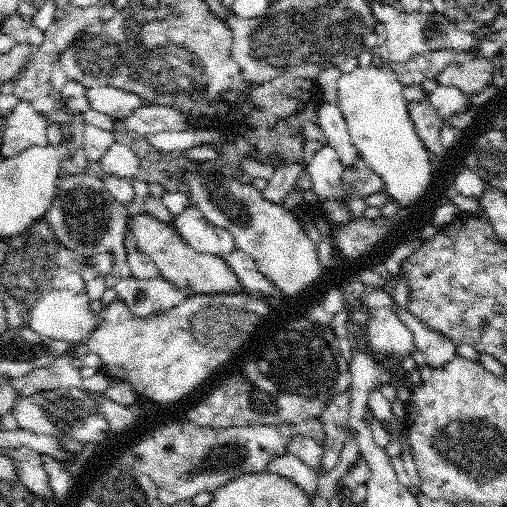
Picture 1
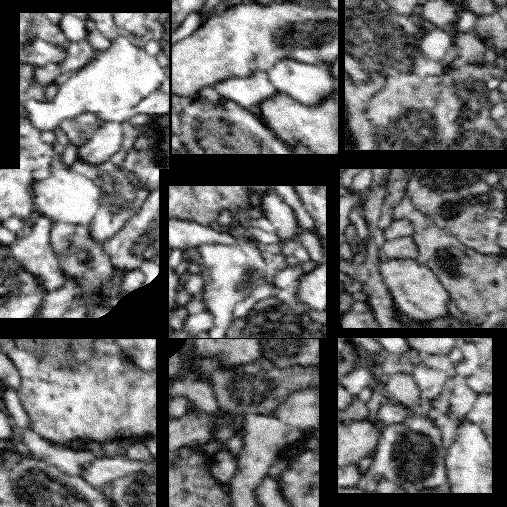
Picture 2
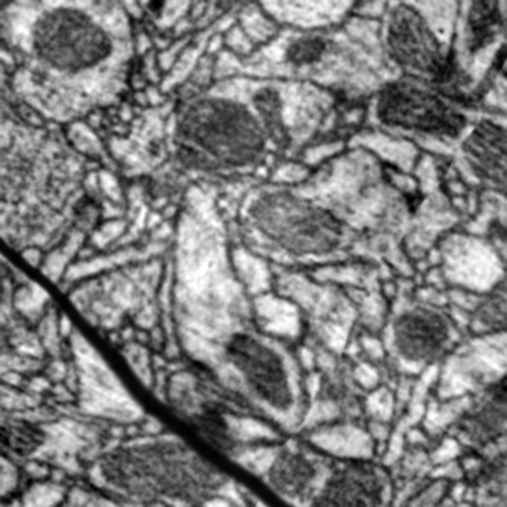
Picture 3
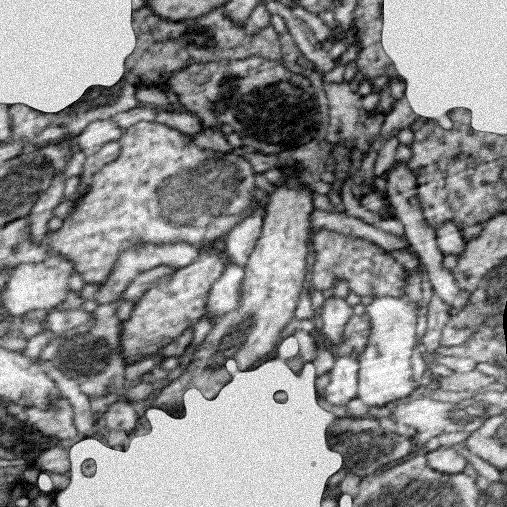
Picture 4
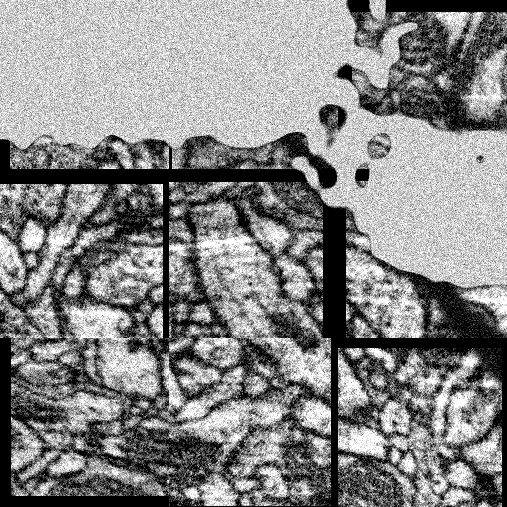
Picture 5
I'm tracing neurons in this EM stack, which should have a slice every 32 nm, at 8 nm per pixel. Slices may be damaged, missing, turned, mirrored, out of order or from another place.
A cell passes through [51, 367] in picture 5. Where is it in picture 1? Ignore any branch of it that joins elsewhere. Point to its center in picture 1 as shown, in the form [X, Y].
[472, 76]

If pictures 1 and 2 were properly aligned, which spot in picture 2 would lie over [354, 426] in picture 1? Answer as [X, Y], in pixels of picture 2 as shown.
[381, 186]

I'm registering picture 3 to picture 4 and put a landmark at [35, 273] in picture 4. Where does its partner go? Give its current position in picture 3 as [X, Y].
[470, 247]

